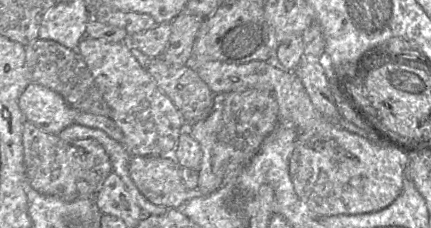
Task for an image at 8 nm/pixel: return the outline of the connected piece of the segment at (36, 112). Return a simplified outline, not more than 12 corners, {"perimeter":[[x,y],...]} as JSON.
{"perimeter":[[34,82],[18,105],[25,120],[50,134],[78,112],[59,93]]}

